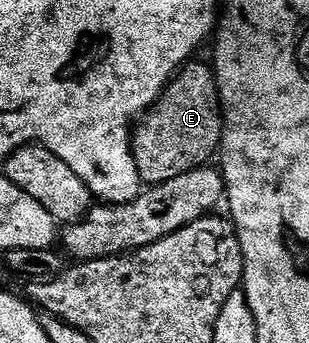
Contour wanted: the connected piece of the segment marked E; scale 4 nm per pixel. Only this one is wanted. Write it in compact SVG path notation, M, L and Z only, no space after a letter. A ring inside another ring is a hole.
M189 62L172 77L154 110L149 111L132 128L132 164L138 166L138 174L145 185L165 184L170 178L178 178L195 168L203 168L208 160L220 151L220 139L224 136L224 117L220 106L220 91L216 85L216 74L211 63Z

